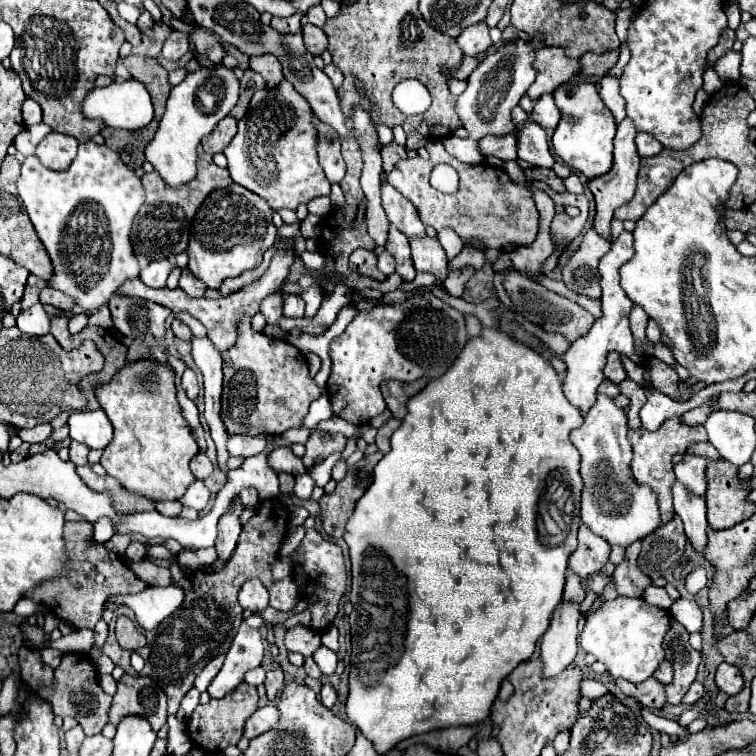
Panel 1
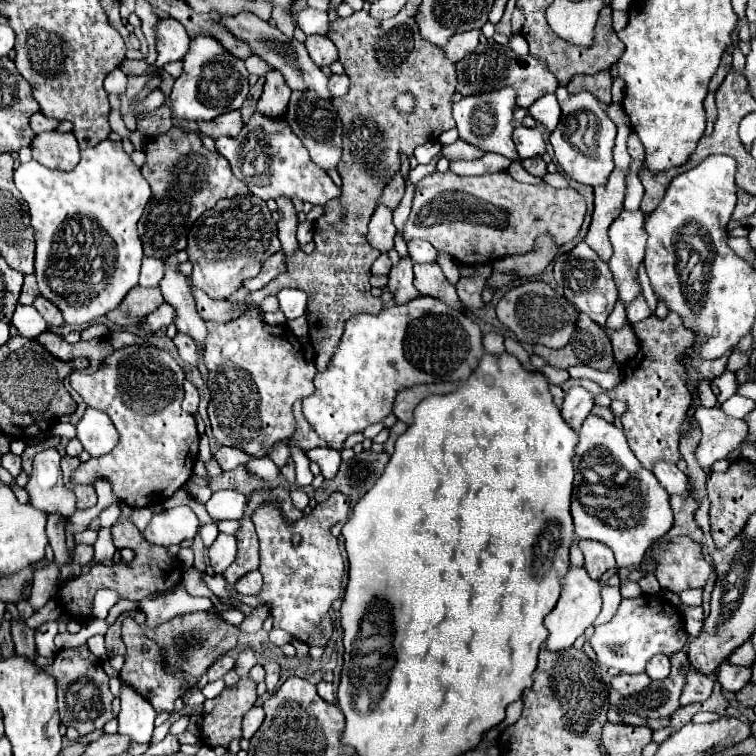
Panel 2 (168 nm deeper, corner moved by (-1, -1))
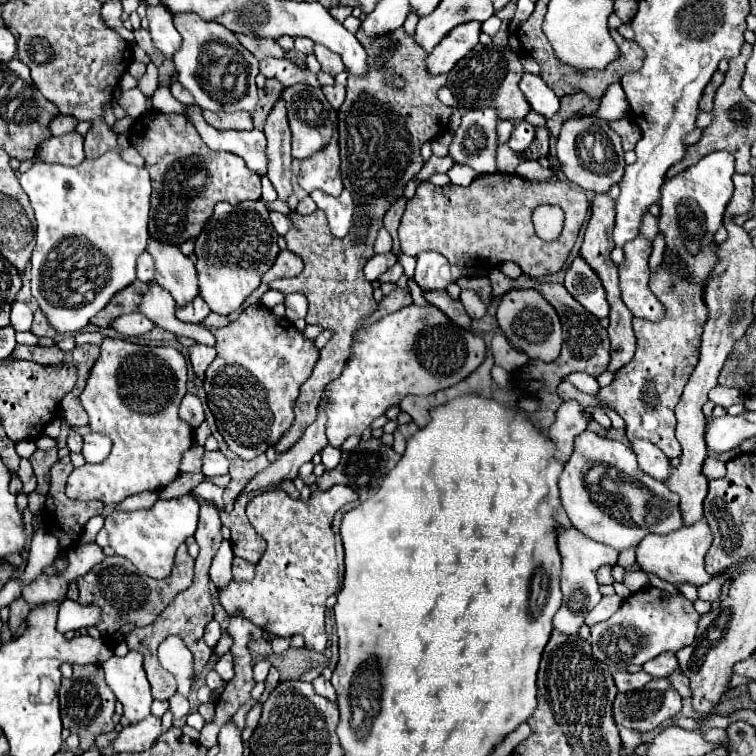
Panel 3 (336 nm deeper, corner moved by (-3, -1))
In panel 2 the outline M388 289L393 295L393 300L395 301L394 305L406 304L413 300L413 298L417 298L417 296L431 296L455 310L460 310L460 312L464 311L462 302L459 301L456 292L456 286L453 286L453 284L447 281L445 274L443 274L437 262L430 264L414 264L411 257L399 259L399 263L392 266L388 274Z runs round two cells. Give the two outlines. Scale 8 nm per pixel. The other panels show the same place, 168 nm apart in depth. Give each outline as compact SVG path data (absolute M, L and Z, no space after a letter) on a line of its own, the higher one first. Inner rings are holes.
M411 257L399 259L399 263L392 266L388 274L388 289L393 295L394 305L406 304L413 300L413 298L420 296L419 291L414 286L414 262L411 260Z
M437 262L414 264L414 286L420 296L437 298L455 310L464 311L456 292L456 286L447 281Z

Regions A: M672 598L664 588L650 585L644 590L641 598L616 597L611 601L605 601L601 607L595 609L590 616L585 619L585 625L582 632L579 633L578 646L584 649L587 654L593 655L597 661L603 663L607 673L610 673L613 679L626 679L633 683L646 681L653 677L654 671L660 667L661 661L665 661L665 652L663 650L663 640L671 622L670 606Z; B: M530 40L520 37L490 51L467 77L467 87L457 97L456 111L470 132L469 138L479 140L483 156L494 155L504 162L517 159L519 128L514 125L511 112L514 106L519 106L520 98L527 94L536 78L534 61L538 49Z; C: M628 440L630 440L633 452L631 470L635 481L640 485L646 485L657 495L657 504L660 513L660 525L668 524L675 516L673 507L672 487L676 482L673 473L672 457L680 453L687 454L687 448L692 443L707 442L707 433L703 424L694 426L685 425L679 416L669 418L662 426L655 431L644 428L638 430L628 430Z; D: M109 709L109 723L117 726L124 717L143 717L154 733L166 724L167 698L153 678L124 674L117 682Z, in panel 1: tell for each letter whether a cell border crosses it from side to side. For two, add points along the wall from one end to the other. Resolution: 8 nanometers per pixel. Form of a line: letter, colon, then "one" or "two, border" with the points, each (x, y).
A: two, border (640, 598), (643, 598), (653, 606), (668, 610)
B: two, border (516, 129), (502, 135), (488, 133), (479, 140)
C: one
D: one

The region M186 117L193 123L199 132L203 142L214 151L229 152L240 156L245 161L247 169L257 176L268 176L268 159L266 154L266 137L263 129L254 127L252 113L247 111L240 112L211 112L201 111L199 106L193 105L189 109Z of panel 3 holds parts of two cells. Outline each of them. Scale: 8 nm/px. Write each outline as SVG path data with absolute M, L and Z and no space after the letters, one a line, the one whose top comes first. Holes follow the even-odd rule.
M197 105L191 106L186 117L193 123L203 142L214 151L229 152L240 156L247 169L257 176L268 176L266 137L263 129L220 131L207 124Z
M202 111L202 116L207 124L220 131L225 130L251 130L254 128L252 113L247 111L240 112L211 112Z

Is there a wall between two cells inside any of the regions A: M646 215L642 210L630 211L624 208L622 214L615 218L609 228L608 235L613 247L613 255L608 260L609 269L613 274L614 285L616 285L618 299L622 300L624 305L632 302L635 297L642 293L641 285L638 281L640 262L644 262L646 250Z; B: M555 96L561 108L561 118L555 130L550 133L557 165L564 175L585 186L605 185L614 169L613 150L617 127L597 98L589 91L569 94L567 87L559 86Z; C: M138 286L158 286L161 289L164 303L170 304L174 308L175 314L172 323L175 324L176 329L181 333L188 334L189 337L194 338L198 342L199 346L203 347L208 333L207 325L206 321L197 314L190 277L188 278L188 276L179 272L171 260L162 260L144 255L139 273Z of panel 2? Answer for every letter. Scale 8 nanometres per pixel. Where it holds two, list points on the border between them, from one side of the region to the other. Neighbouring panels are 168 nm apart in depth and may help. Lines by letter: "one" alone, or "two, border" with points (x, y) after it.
A: one
B: one
C: two, border (163, 260), (164, 271), (158, 286)

